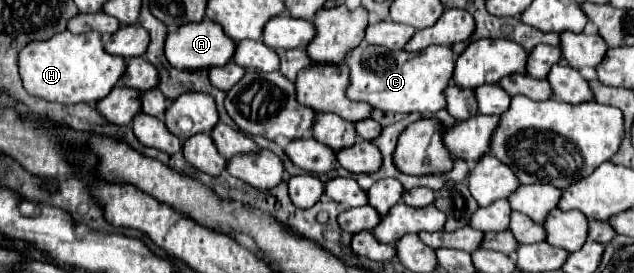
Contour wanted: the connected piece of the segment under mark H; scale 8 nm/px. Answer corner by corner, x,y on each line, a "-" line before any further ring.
65,30
47,40
31,40
27,46
19,50
17,64
23,86
29,94
59,104
93,104
105,98
117,84
125,68
125,58
107,54
103,50
99,32
73,34

